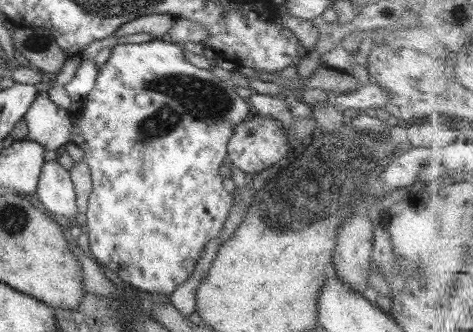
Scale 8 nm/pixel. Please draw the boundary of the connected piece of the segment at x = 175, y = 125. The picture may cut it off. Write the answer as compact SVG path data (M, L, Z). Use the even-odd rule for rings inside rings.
M160 38L151 39L137 44L115 44L110 47L110 56L98 69L93 88L79 101L79 110L72 114L74 117L69 130L71 140L83 151L82 161L90 172L91 190L85 212L87 226L88 248L95 262L99 260L111 272L127 284L143 290L172 296L176 286L185 282L194 271L204 246L213 238L218 238L223 223L228 216L232 199L225 192L222 176L217 173L221 160L225 158L226 144L231 136L232 128L237 123L243 123L253 113L247 100L233 91L231 82L223 82L215 78L208 70L199 69L183 57L183 46L162 41Z

